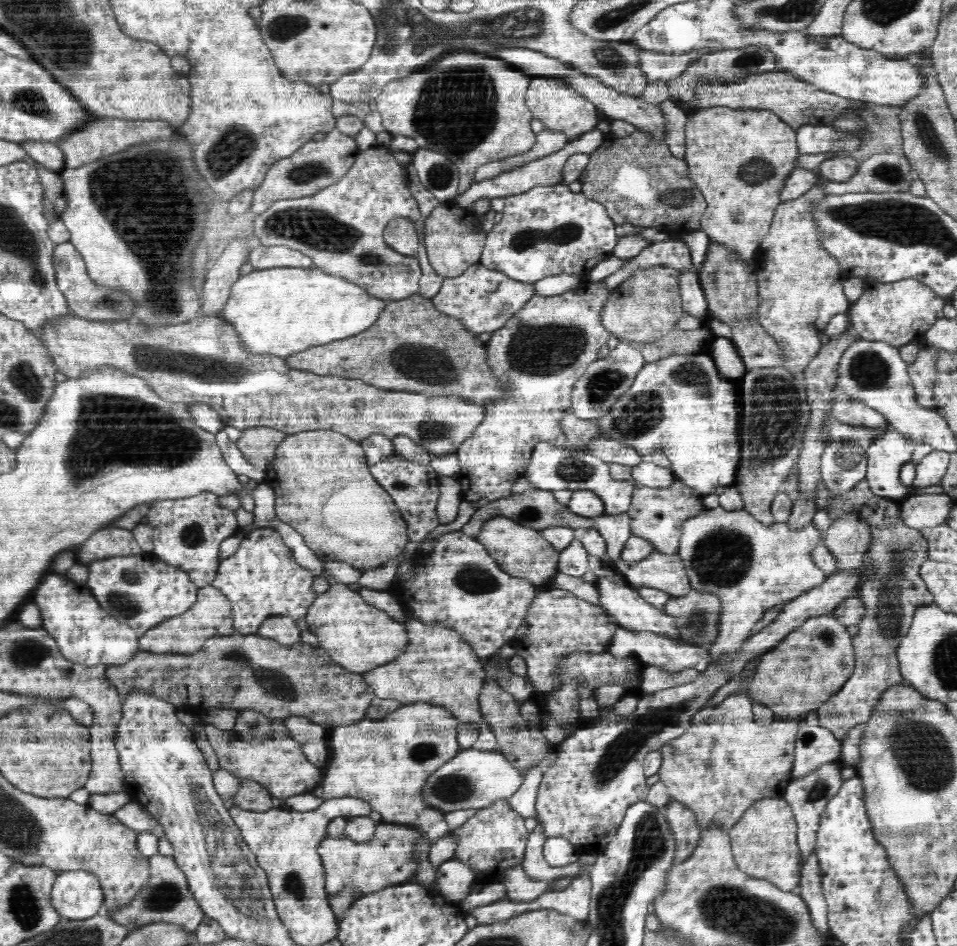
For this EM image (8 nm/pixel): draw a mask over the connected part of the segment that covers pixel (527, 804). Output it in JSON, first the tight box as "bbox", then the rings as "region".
{"bbox":[508,761,547,819],"region":[[[542,761],[530,768],[520,788],[508,800],[512,810],[518,812],[524,819],[538,819],[538,812],[536,812],[535,807],[536,796],[547,765],[547,761]]]}

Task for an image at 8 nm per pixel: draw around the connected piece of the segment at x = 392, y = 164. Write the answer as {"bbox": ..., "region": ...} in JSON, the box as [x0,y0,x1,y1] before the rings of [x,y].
{"bbox":[252,146,421,301],"region":[[[382,146],[370,147],[365,156],[354,160],[352,168],[328,188],[319,190],[312,196],[290,198],[274,202],[266,212],[256,216],[252,222],[254,235],[262,245],[282,245],[309,256],[316,268],[330,270],[331,276],[341,276],[366,288],[370,295],[388,301],[400,300],[418,293],[421,268],[416,256],[398,253],[385,242],[383,232],[394,218],[418,220],[421,213],[416,200],[408,189],[406,166],[395,160],[389,149]]]}

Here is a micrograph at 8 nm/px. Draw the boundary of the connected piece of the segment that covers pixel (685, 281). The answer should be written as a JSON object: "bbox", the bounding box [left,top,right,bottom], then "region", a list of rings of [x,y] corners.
{"bbox":[680,270,709,322],"region":[[[681,270],[680,272],[680,292],[681,305],[683,310],[694,317],[698,317],[706,322],[709,318],[707,312],[707,300],[700,285],[699,274],[696,270]]]}

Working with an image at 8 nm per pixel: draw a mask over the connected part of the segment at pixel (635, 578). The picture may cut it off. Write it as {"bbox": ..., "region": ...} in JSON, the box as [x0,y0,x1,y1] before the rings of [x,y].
{"bbox":[624,550,691,597],"region":[[[655,550],[646,558],[630,564],[624,576],[631,586],[657,588],[672,597],[681,597],[691,591],[688,573],[678,553],[664,554]]]}

